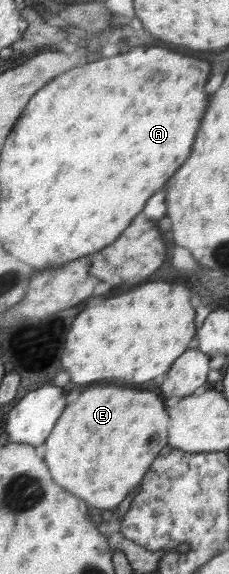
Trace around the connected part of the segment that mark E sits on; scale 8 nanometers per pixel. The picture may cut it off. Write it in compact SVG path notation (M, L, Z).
M99 386L85 390L73 404L69 404L59 416L53 432L45 442L45 460L53 468L53 480L63 488L69 488L74 496L85 500L99 510L117 510L119 502L141 482L143 474L149 472L151 462L167 446L169 419L161 398L155 392L119 388L119 386Z

